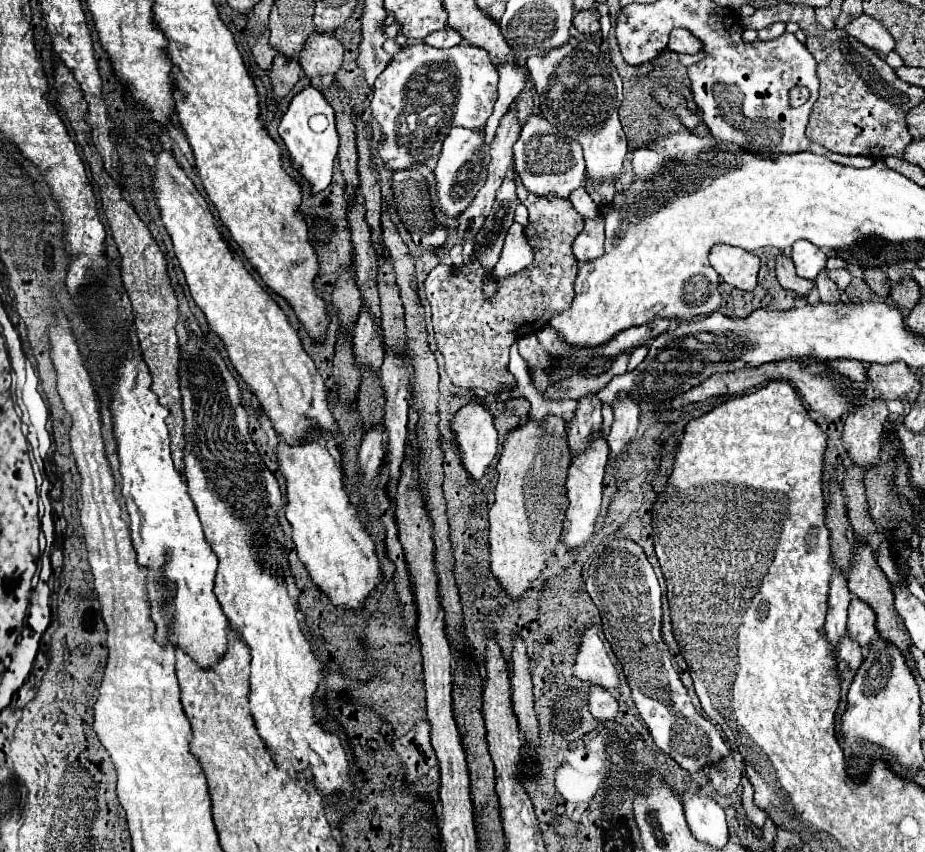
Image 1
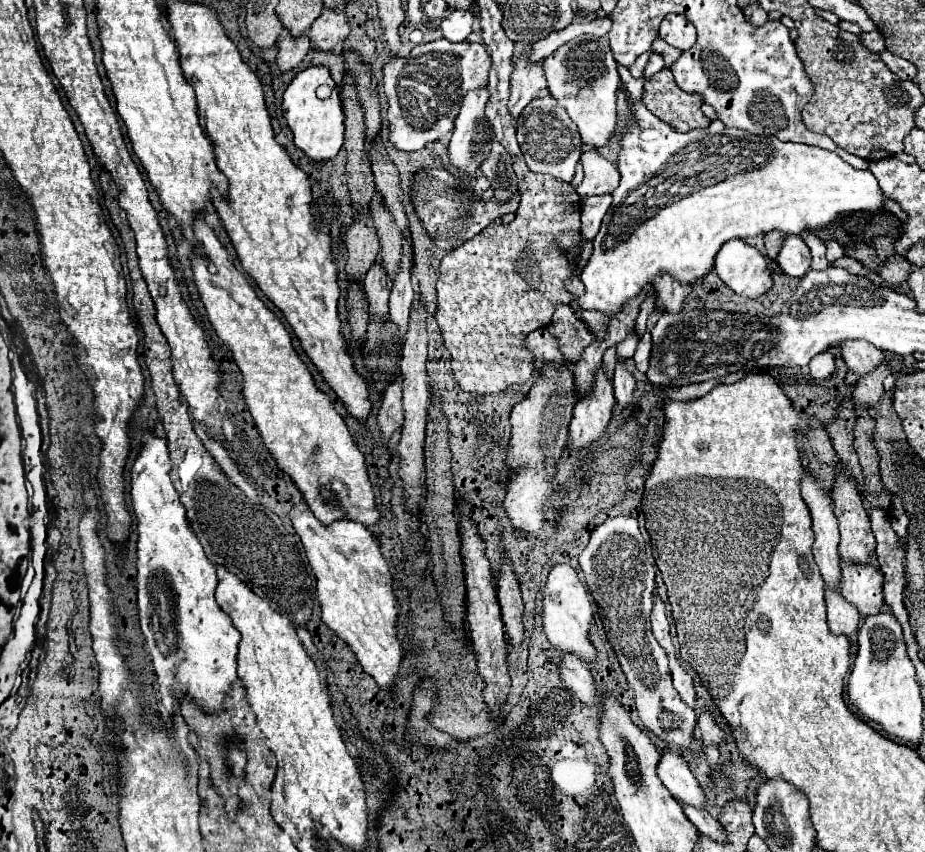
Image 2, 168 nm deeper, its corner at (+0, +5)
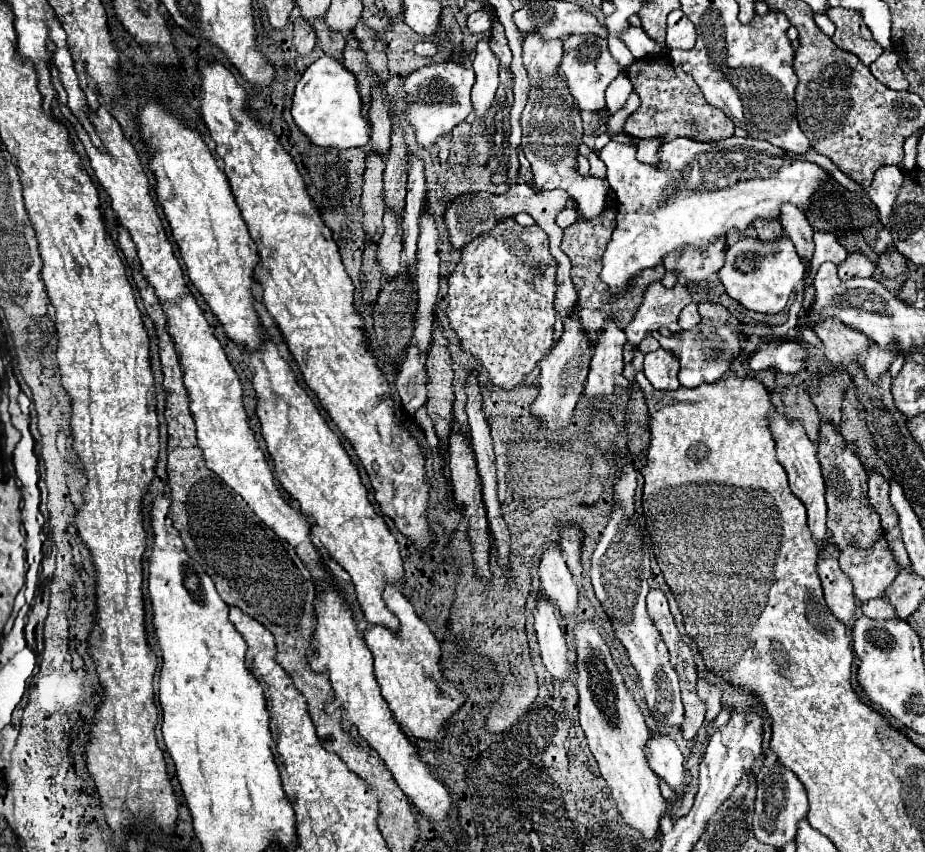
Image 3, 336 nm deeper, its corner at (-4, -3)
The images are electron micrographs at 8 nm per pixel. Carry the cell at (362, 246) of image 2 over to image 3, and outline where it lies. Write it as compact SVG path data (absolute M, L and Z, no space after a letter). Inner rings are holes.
M368 151L366 155L366 171L364 171L364 189L362 189L362 211L364 211L364 229L372 241L382 237L382 215L384 215L384 157L376 151Z

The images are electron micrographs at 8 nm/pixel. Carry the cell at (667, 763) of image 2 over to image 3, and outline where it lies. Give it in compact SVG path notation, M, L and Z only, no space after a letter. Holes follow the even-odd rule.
M656 733L646 741L646 759L650 769L662 777L672 789L686 783L684 757L670 735Z

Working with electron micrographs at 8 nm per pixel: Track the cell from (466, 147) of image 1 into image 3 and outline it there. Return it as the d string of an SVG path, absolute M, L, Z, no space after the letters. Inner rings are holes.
M490 35L482 37L476 45L476 57L472 61L476 83L472 87L472 101L476 117L484 117L488 107L494 101L494 93L498 89L498 57L490 49Z

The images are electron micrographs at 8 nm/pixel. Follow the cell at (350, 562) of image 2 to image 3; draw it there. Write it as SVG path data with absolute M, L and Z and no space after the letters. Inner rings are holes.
M388 585L384 591L384 601L388 609L400 617L398 635L390 633L382 625L374 625L368 635L364 635L368 649L374 655L374 671L382 691L384 701L390 705L394 719L400 723L408 737L424 739L440 747L446 735L448 719L464 705L466 697L462 691L448 681L440 669L440 643L428 629L428 625L414 613L412 605L402 597L400 589Z

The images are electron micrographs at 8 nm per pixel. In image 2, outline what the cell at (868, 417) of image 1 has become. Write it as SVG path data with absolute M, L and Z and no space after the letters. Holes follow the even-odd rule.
M874 369L874 373L870 373L870 377L864 377L862 381L858 381L858 385L852 391L854 405L864 405L866 409L876 405L884 395L882 381L886 379L888 373L890 373L890 369Z

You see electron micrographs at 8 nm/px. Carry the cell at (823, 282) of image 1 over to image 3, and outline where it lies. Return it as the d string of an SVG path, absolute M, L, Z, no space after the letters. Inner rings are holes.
M792 203L780 205L780 225L784 229L784 235L794 243L796 251L806 257L806 261L812 259L814 253L814 241L812 241L812 227L806 221L806 215L802 209L798 209Z

